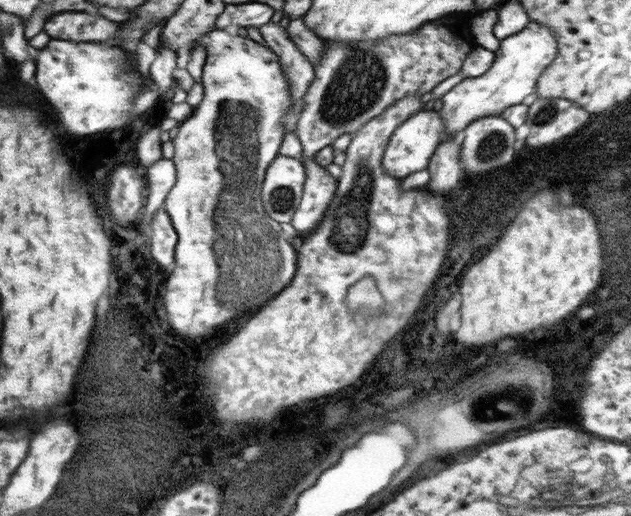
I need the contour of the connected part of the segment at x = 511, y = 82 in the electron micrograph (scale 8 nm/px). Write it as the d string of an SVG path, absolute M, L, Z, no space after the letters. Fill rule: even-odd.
M530 21L524 30L501 40L493 65L482 76L466 78L442 96L440 116L446 122L444 137L462 134L470 122L484 116L501 116L520 103L529 102L544 69L559 56L559 43L552 28Z

